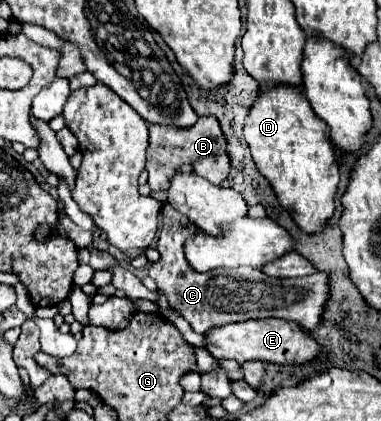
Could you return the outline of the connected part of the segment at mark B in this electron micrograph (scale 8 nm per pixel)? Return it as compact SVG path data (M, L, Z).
M214 115L198 117L196 125L180 129L166 125L150 125L150 147L148 147L148 163L146 169L150 173L148 185L152 191L168 191L170 179L180 171L182 165L192 165L196 175L202 175L214 185L220 185L230 175L230 155L226 151L228 143L222 135L218 119Z

